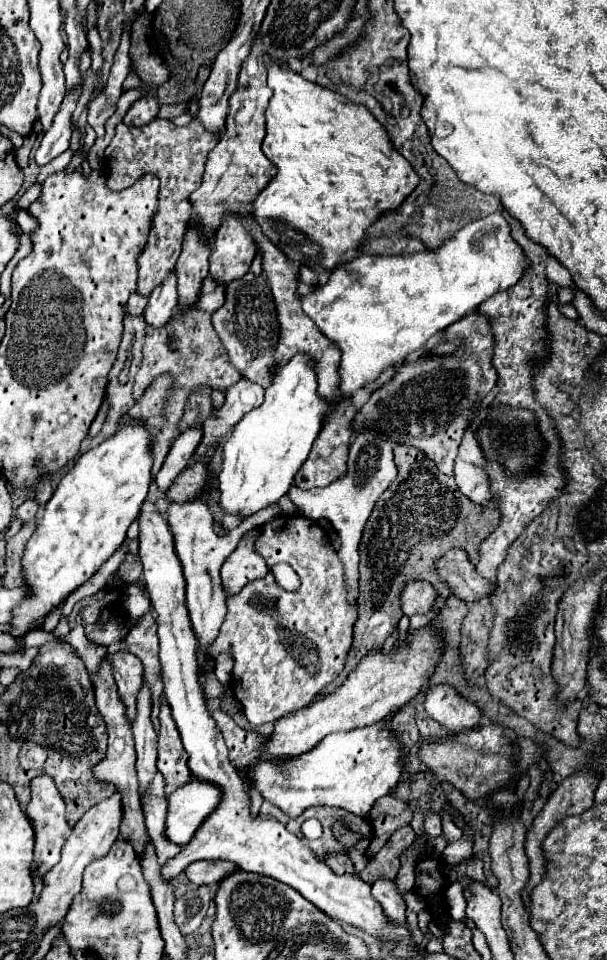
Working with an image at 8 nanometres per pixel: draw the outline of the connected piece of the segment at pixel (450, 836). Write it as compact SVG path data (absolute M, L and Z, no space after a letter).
M439 812L441 814L441 822L443 822L443 836L449 840L449 842L455 842L455 840L459 840L461 838L461 830L453 824L453 820L451 820L451 816L447 814L447 812Z

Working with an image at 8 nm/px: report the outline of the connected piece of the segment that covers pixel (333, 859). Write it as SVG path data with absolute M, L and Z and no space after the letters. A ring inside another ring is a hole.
M329 852L323 860L335 874L351 874L351 876L355 876L355 866L343 852Z

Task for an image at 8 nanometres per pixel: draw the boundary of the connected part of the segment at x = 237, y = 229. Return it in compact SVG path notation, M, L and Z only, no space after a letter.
M227 218L215 232L213 252L209 256L209 274L217 282L231 282L243 278L249 272L251 260L257 254L257 246L243 224L235 218Z

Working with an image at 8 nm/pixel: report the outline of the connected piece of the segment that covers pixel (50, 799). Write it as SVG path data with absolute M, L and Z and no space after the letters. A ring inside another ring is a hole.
M39 776L31 782L31 802L27 804L25 814L29 814L27 818L31 820L33 830L35 830L35 858L43 862L39 868L39 874L43 876L45 872L51 870L51 866L55 866L59 862L61 848L71 834L71 828L65 822L65 802L63 802L55 782L49 776Z

